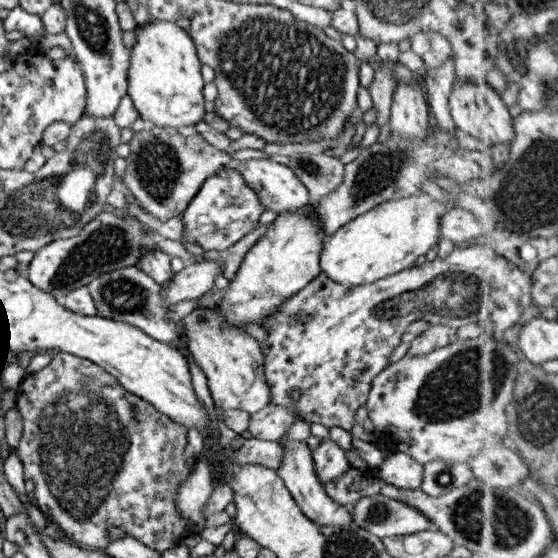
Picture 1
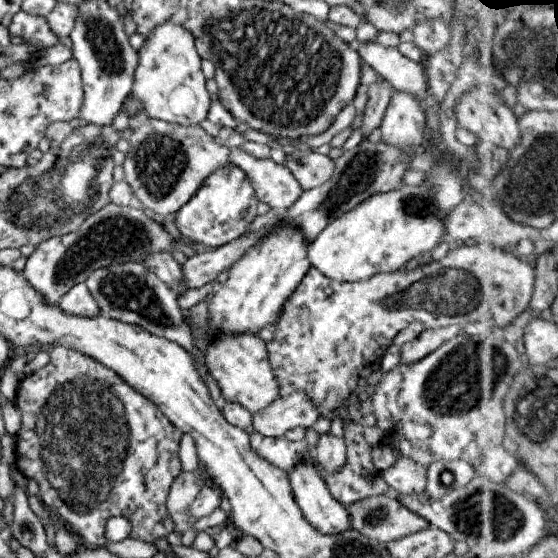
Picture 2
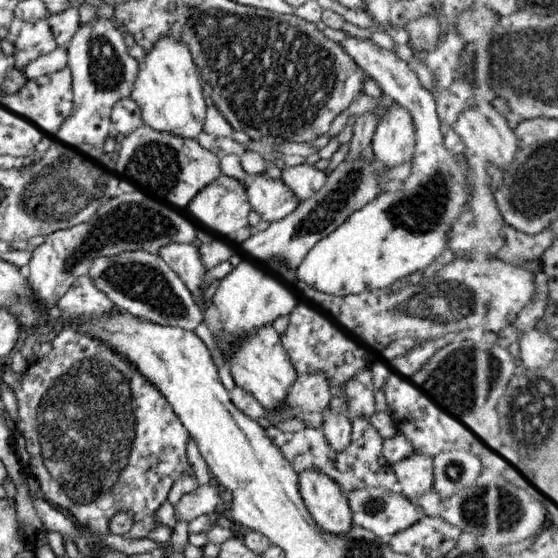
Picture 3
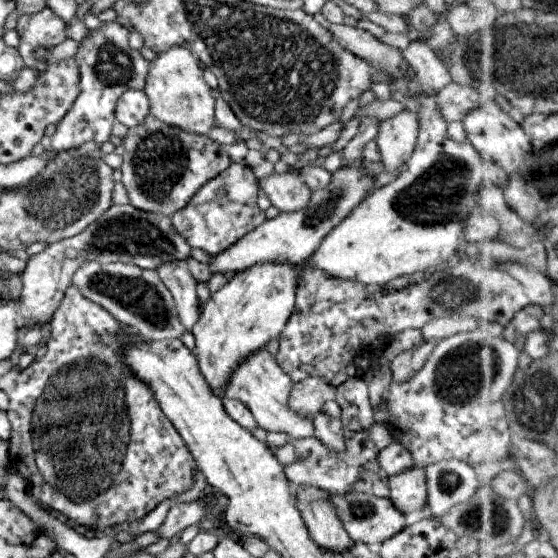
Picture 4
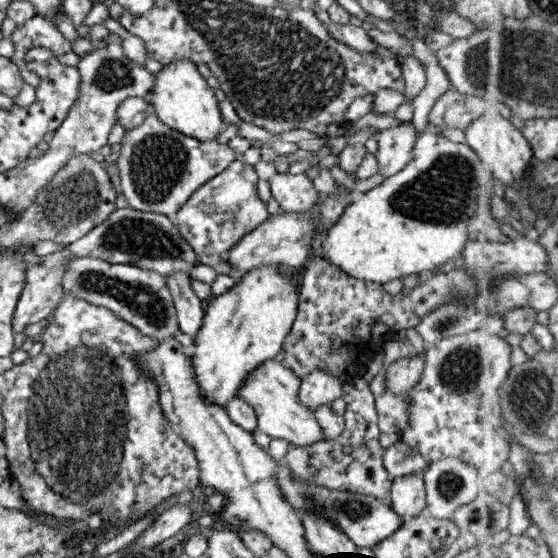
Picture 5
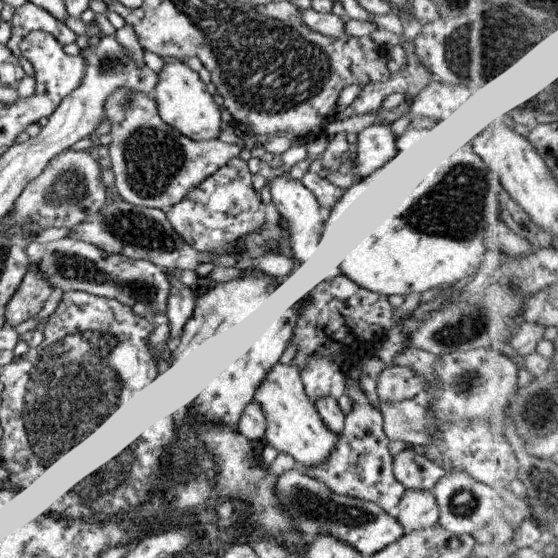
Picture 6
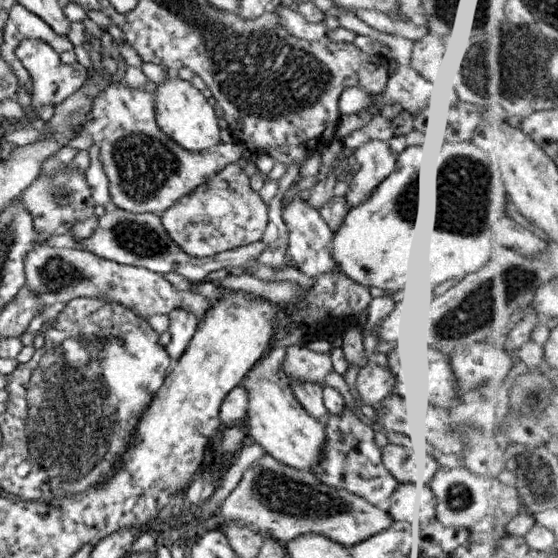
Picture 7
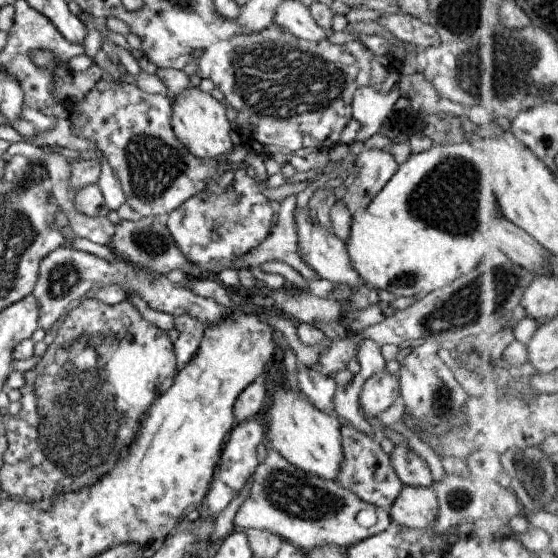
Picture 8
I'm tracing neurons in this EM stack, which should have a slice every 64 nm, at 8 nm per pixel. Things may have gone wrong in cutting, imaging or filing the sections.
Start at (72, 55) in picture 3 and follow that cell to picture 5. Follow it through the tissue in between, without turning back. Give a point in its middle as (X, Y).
(108, 77)

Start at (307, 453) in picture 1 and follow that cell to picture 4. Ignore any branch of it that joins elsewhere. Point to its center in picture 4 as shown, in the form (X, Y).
(314, 504)

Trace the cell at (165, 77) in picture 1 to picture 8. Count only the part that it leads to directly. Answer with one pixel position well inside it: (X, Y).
(198, 120)

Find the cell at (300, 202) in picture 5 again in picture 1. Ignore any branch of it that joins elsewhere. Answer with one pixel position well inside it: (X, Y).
(282, 192)

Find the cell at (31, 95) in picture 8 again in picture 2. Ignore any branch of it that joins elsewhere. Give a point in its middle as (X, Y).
(35, 31)

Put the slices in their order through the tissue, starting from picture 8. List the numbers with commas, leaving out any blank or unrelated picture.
8, 7, 6, 5, 4, 3, 2, 1

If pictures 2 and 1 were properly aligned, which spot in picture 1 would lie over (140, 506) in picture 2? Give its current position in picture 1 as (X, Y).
(138, 509)

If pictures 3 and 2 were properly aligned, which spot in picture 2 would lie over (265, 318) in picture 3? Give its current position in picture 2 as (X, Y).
(254, 333)

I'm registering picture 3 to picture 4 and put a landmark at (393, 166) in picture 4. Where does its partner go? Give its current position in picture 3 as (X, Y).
(387, 174)

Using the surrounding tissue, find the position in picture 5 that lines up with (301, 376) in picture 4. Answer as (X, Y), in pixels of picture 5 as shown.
(304, 379)

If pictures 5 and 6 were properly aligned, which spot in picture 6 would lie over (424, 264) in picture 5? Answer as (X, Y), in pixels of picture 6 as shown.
(434, 276)

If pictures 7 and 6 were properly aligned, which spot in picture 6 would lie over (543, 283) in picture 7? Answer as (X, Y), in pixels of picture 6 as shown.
(540, 293)

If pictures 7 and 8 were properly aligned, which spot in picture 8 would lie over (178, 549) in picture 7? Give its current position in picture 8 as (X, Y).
(199, 551)

